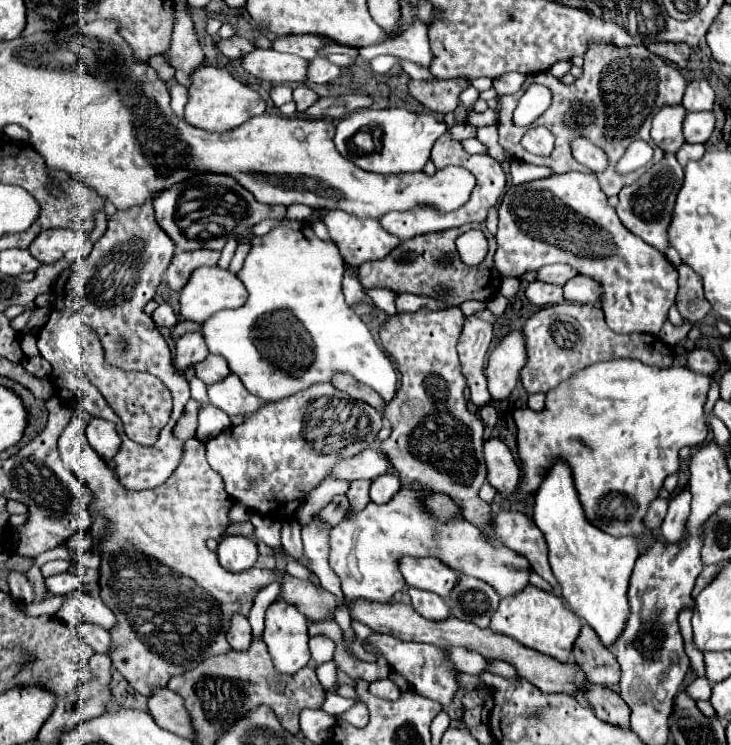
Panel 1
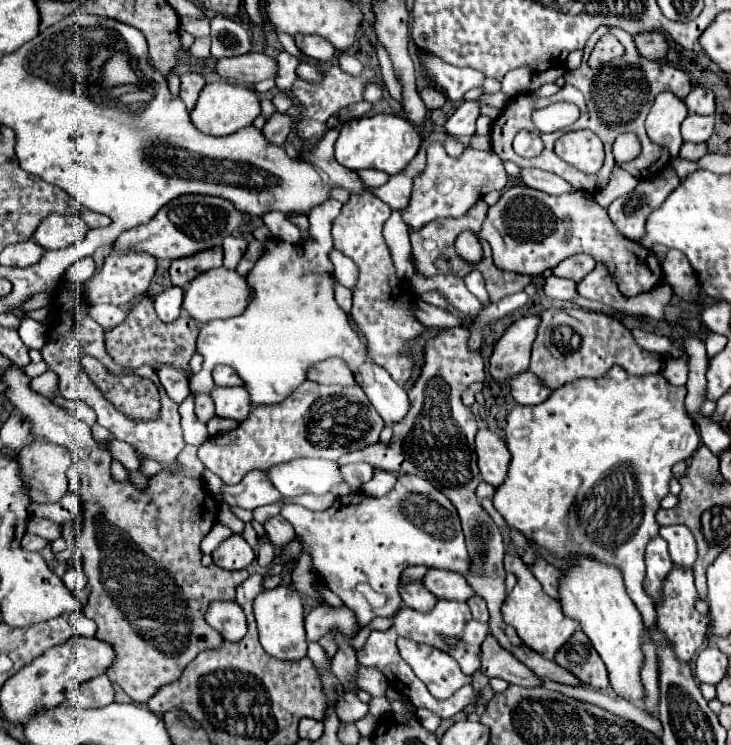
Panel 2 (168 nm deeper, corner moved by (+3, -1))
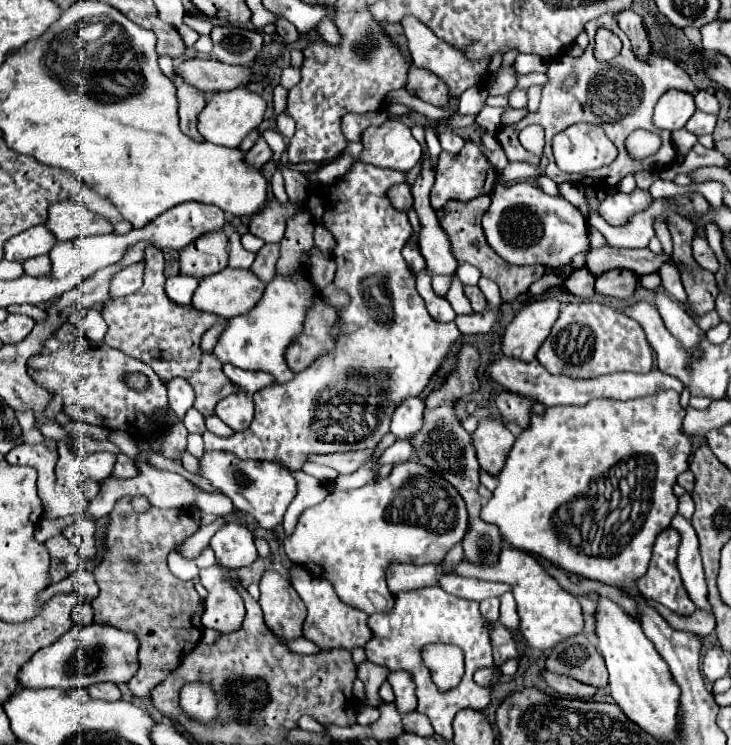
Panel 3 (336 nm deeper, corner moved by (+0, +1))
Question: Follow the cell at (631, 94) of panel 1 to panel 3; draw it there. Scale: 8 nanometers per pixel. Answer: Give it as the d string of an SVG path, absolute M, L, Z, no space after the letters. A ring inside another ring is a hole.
M601 15L599 19L593 19L585 25L585 33L589 35L589 47L585 49L583 57L579 59L573 59L569 55L563 55L559 57L557 61L549 63L545 75L547 75L547 83L543 85L543 97L541 97L541 105L539 105L539 113L529 113L525 119L521 119L517 125L511 125L511 127L501 127L501 131L497 131L497 139L507 155L509 161L529 161L531 165L539 165L541 157L539 155L533 155L529 151L525 151L519 143L519 131L525 129L529 123L537 123L545 129L545 157L547 157L547 169L545 169L545 175L551 177L555 183L565 183L567 179L571 181L577 181L577 183L583 183L583 185L591 185L589 177L581 177L581 175L567 175L563 171L559 171L559 167L555 165L555 161L551 161L551 139L561 133L563 129L567 129L569 125L573 123L579 123L579 121L585 121L585 123L595 123L599 127L603 127L605 135L615 143L615 147L619 149L619 157L603 167L595 177L601 179L603 185L609 185L609 187L617 187L617 183L625 177L625 175L631 175L631 173L637 173L637 171L661 171L665 165L673 163L673 159L677 157L677 151L673 147L673 141L671 141L671 133L669 131L663 131L663 129L657 129L651 121L653 117L653 107L655 103L659 101L659 97L663 93L667 93L669 89L679 89L679 91L687 91L687 93L695 93L695 85L691 81L691 77L671 59L667 57L661 57L661 55L655 55L651 53L647 57L647 61L641 61L635 57L633 49L631 49L631 43L627 39L627 35L619 29L617 25L617 19L613 15ZM599 27L607 27L611 31L615 31L619 35L619 39L623 41L623 49L621 53L607 61L607 63L601 63L593 57L593 37L597 33ZM569 73L575 73L577 75L577 85L571 89L571 91L563 91L563 81ZM635 129L647 129L651 133L657 133L661 137L661 147L655 155L649 155L645 159L633 159L629 157L627 149L625 149L625 139L629 137L629 133L633 133Z

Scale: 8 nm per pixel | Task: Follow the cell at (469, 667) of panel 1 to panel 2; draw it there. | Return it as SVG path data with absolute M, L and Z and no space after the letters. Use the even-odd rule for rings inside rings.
M488 635L480 647L480 673L486 677L500 677L520 687L538 687L542 683L542 679L522 665L510 651L502 649L492 635Z

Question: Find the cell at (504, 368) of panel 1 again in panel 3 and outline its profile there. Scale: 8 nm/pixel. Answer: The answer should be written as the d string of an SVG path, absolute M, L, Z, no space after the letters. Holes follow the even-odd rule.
M543 297L529 301L507 325L501 347L507 357L521 361L535 359L541 343L547 339L555 325L563 303L555 297Z

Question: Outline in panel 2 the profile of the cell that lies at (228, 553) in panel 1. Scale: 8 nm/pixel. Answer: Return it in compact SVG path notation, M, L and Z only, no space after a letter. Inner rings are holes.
M232 535L214 549L212 559L218 567L236 571L236 569L246 569L256 559L256 555L240 535Z

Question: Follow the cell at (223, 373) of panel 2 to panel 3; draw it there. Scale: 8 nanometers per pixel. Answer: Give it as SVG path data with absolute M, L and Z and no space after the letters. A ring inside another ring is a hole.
M223 365L223 371L225 375L239 387L243 389L245 393L253 395L255 391L263 389L263 387L269 387L275 383L275 377L271 373L263 373L263 371L247 371L247 369L241 369L241 367L235 367L235 365Z

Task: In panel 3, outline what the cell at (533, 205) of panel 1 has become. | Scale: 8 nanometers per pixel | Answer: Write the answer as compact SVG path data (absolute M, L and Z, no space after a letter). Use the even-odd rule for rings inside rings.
M529 181L501 185L501 187L493 189L491 207L483 215L483 231L485 231L485 237L487 237L487 243L491 245L491 249L511 265L535 265L535 263L539 263L539 265L545 265L551 269L559 269L559 267L569 265L571 257L589 249L587 223L581 217L581 213L571 203L567 203L563 197L551 197Z

